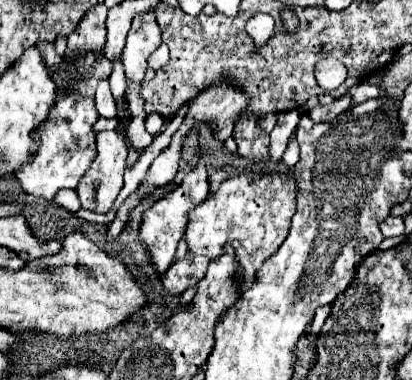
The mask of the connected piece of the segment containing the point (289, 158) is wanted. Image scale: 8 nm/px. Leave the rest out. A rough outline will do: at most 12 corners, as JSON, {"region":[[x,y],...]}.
{"region":[[295,133],[283,153],[283,163],[291,169],[299,161]]}

